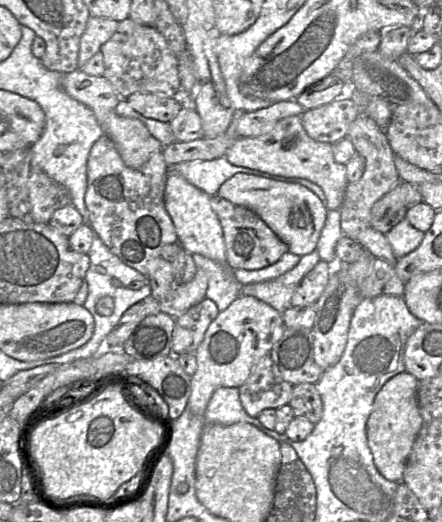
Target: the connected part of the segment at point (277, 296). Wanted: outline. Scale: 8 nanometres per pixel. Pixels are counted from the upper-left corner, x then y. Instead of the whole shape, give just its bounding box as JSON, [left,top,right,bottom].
[241,250,319,314]

